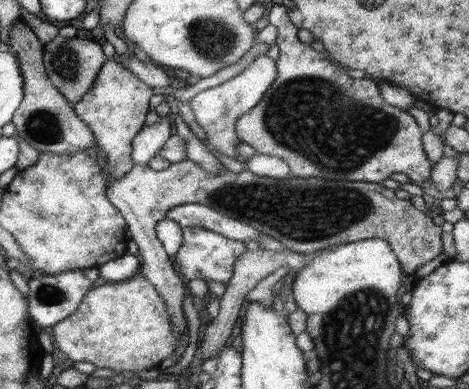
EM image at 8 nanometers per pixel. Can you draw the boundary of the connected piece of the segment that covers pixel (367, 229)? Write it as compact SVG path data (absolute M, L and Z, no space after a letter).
M185 159L178 163L171 163L169 168L162 171L153 170L148 164L135 164L129 173L123 178L112 178L108 182L107 198L119 209L126 220L127 228L131 232L129 238L138 247L140 262L140 275L149 280L157 289L157 294L165 306L167 314L172 322L172 329L178 336L178 345L181 333L186 325L183 310L185 298L185 286L183 277L176 271L173 259L167 255L161 242L156 236L156 226L161 219L166 217L167 212L182 204L205 204L213 210L230 216L248 224L263 235L271 236L279 241L285 249L292 252L305 253L307 255L333 247L351 244L359 240L380 239L389 244L400 262L403 274L414 276L419 268L427 262L441 255L442 226L435 225L430 216L417 209L410 200L399 199L393 189L383 186L383 183L355 182L350 180L321 180L321 178L287 177L284 179L264 177L256 175L249 169L240 173L225 171L215 173L201 168L200 164Z

